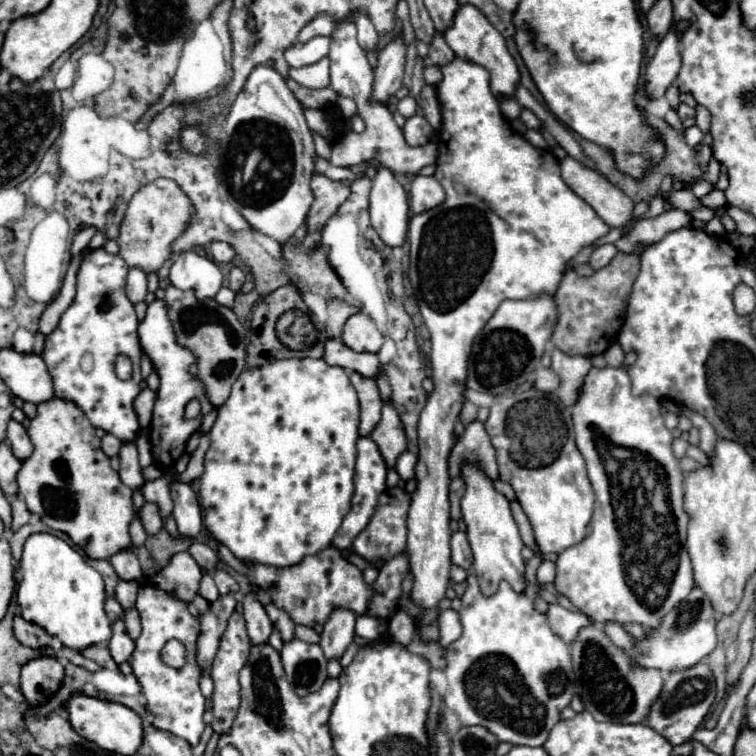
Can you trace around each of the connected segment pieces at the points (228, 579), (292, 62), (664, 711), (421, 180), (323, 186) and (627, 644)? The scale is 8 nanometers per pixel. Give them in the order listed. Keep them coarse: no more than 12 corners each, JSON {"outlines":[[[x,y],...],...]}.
{"outlines":[[[215,570],[213,578],[219,594],[239,590],[239,584],[225,570]],[[327,36],[291,44],[285,60],[293,68],[315,64],[329,50]],[[707,664],[669,672],[645,724],[671,744],[695,734],[715,700]],[[435,176],[411,182],[411,210],[421,214],[445,200]],[[319,172],[311,178],[315,202],[307,236],[319,234],[351,194],[349,182]],[[605,624],[605,632],[623,650],[635,638],[619,624]]]}

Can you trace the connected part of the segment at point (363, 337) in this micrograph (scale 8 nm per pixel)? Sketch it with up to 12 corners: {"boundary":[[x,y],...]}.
{"boundary":[[365,312],[349,316],[341,338],[357,352],[383,344],[375,320]]}

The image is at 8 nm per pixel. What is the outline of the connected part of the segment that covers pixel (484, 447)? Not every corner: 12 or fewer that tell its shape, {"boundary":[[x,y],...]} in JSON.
{"boundary":[[483,422],[467,424],[449,454],[451,478],[463,462],[479,462],[499,480],[495,450]]}

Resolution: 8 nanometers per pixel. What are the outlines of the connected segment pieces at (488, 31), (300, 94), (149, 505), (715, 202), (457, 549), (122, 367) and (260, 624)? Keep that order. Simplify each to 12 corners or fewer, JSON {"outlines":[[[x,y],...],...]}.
{"outlines":[[[473,4],[445,34],[459,58],[491,74],[495,96],[513,96],[517,64],[505,38]],[[287,78],[287,86],[305,108],[335,102],[331,88],[311,90]],[[145,502],[139,516],[147,534],[163,528],[159,506]],[[713,188],[701,202],[709,208],[727,204],[723,190]],[[461,530],[451,536],[451,560],[469,570],[473,554],[467,534]],[[127,356],[117,358],[117,376],[128,380],[132,376],[132,363]],[[255,592],[245,594],[243,616],[253,644],[271,634],[271,620]]]}

